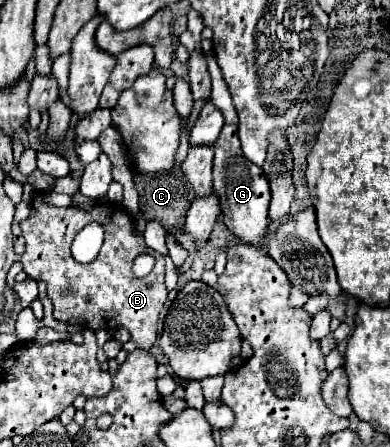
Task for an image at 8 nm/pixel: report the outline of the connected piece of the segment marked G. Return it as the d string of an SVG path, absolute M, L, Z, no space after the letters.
M206 52L208 60L208 70L212 76L212 94L210 100L222 110L226 122L224 128L214 144L214 190L220 196L220 206L222 206L222 220L232 230L238 238L242 238L248 244L262 246L264 238L268 236L268 204L270 204L270 188L268 182L262 174L262 168L256 164L250 164L246 156L242 156L240 140L238 140L238 114L234 112L234 104L230 98L230 92L226 88L226 82L222 80L222 72L216 64L214 52Z

